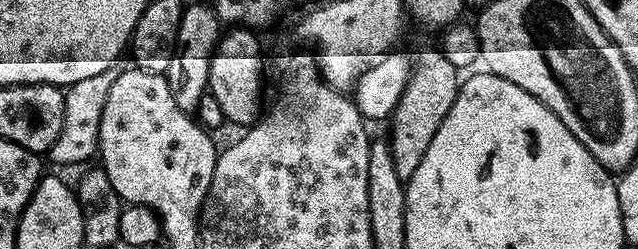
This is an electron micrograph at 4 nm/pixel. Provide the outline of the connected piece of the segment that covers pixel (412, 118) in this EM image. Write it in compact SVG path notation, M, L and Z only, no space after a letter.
M433 46L416 53L413 77L407 82L407 90L403 90L403 98L399 98L395 106L391 117L393 129L387 133L391 154L395 158L395 170L401 180L408 182L411 174L419 170L419 162L423 162L423 154L427 154L427 146L431 146L435 130L443 126L443 118L447 118L457 97L457 76L459 70L445 57L440 47Z

